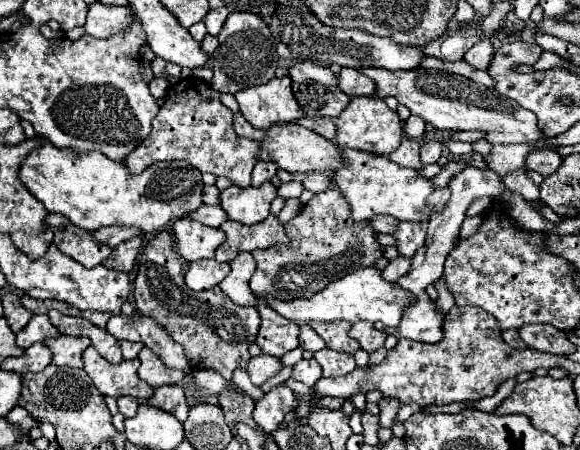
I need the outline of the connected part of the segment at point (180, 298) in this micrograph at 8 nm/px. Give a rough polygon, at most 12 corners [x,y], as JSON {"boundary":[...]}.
{"boundary":[[159,231],[143,245],[135,305],[227,381],[249,363],[257,307],[191,291]]}

